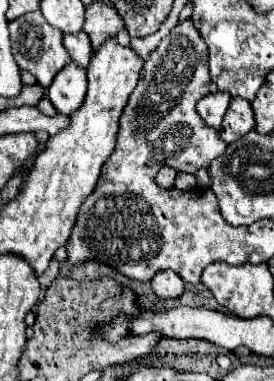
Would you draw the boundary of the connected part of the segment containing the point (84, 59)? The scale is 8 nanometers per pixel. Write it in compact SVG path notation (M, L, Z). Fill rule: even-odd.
M84 31L64 35L64 47L66 47L66 51L72 57L72 61L78 67L82 67L82 69L88 67L88 61L92 57L92 47L90 47L90 39L88 39L88 35Z

